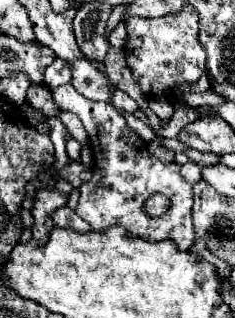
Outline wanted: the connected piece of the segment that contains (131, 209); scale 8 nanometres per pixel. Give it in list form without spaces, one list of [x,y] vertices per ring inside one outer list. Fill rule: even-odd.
[[[69,83],[61,85],[61,87],[55,87],[51,93],[53,93],[53,101],[59,109],[71,111],[83,121],[87,137],[89,137],[89,145],[91,145],[91,151],[93,151],[93,159],[95,159],[93,177],[85,183],[85,187],[79,187],[81,199],[79,199],[79,205],[75,209],[75,213],[83,221],[87,221],[91,225],[91,229],[97,231],[97,233],[103,233],[103,231],[117,225],[117,227],[123,227],[127,231],[127,235],[131,235],[129,239],[143,239],[143,241],[173,239],[181,251],[187,251],[195,241],[195,231],[193,231],[193,221],[191,221],[193,191],[191,191],[191,185],[181,179],[179,165],[177,163],[167,165],[167,163],[161,163],[155,157],[149,157],[147,155],[147,143],[135,131],[129,129],[125,117],[109,101],[91,101],[91,99],[83,97],[79,91],[75,91],[75,87],[69,85]],[[153,193],[163,193],[163,195],[171,197],[171,207],[161,217],[149,217],[143,211],[143,201],[149,199]]]

